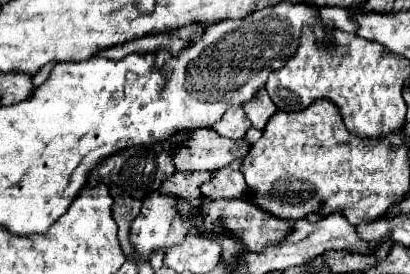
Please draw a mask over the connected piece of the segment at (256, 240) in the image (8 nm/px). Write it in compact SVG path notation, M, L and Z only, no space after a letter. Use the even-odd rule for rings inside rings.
M241 199L215 201L215 203L209 203L207 207L203 207L203 211L205 211L205 219L207 219L205 233L211 233L211 229L213 229L211 221L215 221L215 219L221 217L221 225L229 233L233 233L235 237L239 237L249 251L255 251L255 253L259 253L263 247L279 243L279 241L283 241L283 239L287 239L291 235L291 223L289 221L273 217L271 213L265 213L263 209L257 209L255 205L249 205L247 201L241 201Z

